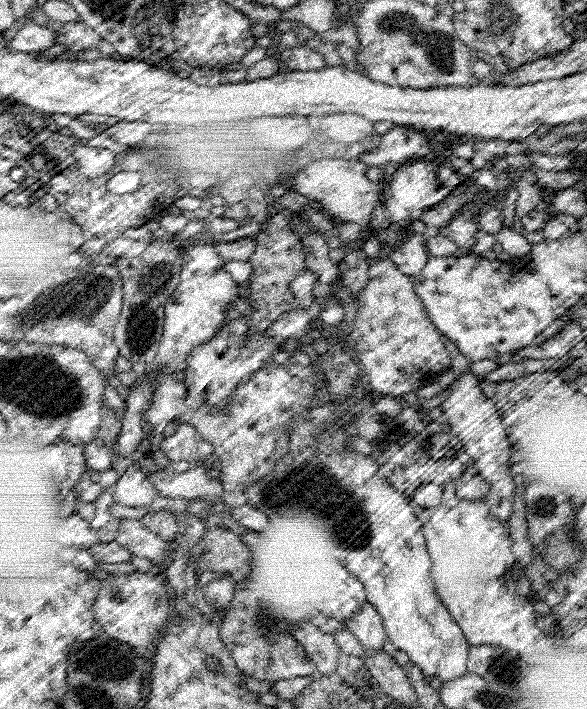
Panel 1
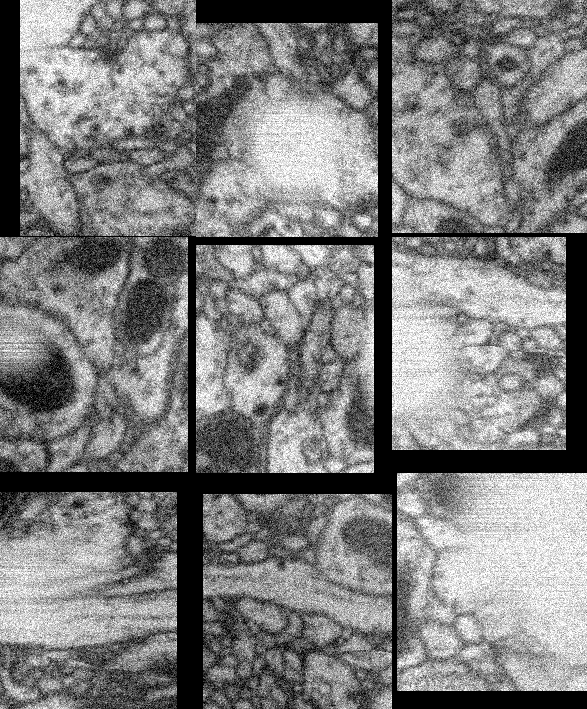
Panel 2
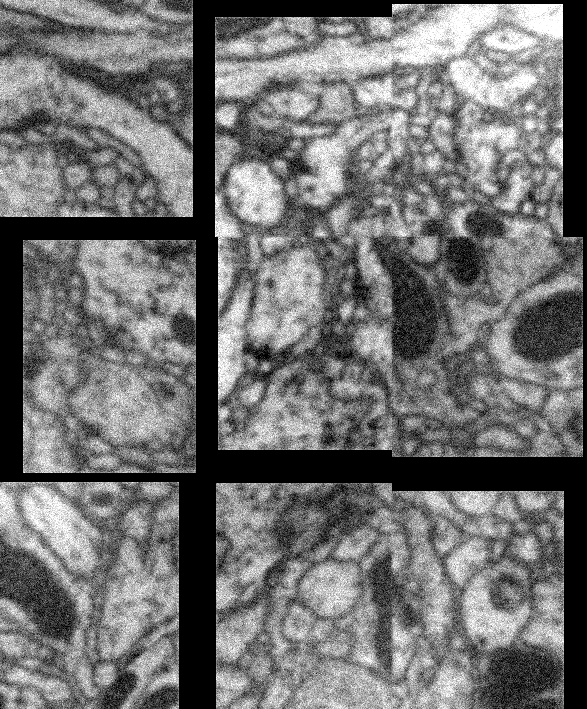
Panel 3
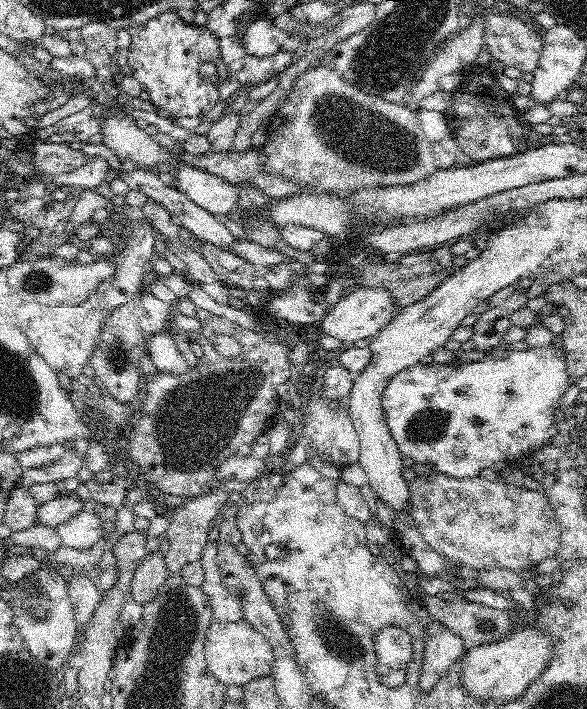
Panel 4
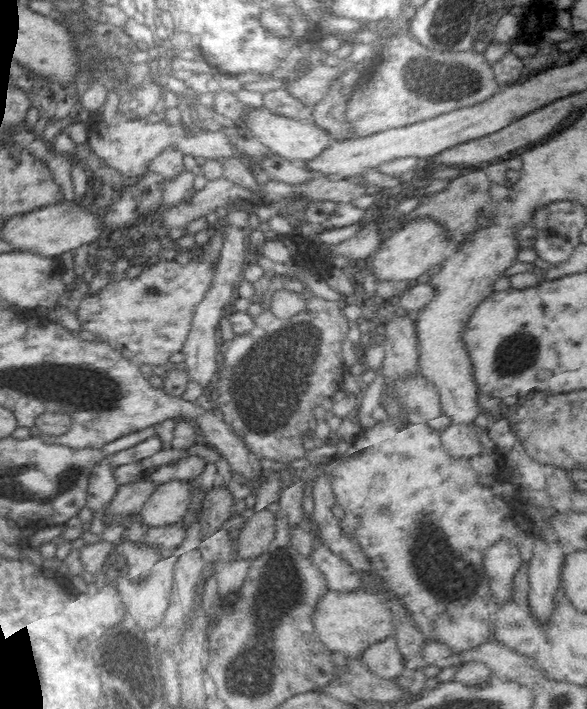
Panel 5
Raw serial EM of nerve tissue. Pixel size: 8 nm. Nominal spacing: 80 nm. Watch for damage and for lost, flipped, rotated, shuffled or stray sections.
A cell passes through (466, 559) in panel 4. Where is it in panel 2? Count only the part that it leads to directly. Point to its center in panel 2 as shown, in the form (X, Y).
(126, 203)

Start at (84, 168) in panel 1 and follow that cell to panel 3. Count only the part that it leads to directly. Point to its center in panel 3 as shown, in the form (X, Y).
(468, 80)

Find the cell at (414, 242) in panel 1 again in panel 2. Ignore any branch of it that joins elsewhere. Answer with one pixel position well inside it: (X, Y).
(350, 87)

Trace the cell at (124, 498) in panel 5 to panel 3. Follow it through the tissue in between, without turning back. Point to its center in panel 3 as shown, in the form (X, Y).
(497, 436)

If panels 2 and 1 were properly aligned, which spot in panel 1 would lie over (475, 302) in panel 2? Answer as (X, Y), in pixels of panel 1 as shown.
(137, 106)

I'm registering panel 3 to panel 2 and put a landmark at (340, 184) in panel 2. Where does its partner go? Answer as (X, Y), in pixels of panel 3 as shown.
(286, 330)

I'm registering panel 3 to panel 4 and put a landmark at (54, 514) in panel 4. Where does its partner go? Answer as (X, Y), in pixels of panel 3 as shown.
(518, 447)

